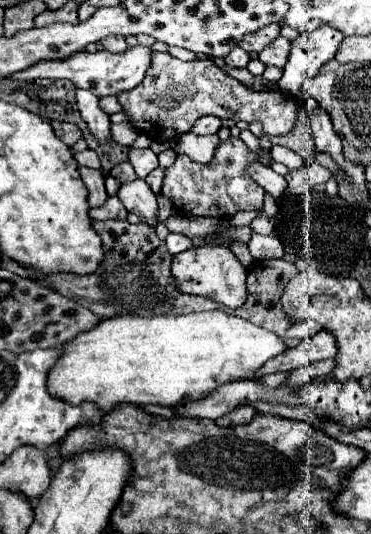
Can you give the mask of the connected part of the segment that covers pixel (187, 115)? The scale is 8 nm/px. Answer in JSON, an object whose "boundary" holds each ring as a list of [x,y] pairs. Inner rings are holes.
{"boundary":[[[155,52],[145,80],[123,94],[117,96],[123,112],[127,114],[127,124],[137,132],[149,134],[151,140],[169,142],[179,134],[185,134],[193,128],[195,120],[201,116],[217,116],[221,120],[245,120],[261,122],[263,132],[271,136],[285,134],[293,130],[297,120],[298,106],[293,96],[281,90],[253,90],[241,82],[229,78],[215,62],[211,60],[193,60],[181,62],[167,52]]]}

